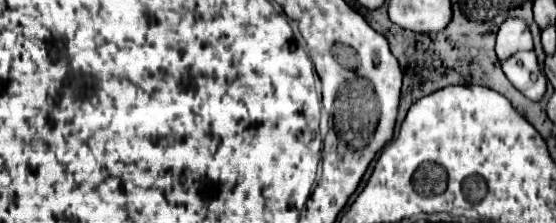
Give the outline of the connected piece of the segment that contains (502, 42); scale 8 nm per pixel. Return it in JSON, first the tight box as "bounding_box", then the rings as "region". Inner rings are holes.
{"bounding_box":[495,17,533,59],"region":[[[509,17],[499,27],[497,49],[495,49],[497,57],[507,59],[509,55],[513,55],[521,49],[533,49],[529,25],[523,17]]]}

